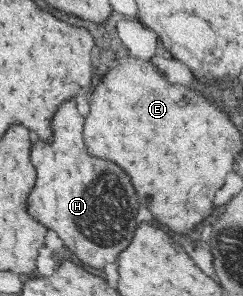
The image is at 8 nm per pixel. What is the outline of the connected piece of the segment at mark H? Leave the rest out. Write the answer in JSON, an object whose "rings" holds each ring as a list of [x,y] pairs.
{"rings":[[[75,101],[64,102],[56,116],[52,118],[52,128],[54,128],[54,142],[44,144],[38,142],[32,146],[31,163],[37,170],[37,177],[32,192],[28,195],[27,211],[41,225],[47,229],[54,230],[63,245],[78,257],[85,266],[92,268],[104,268],[106,264],[116,262],[118,254],[126,250],[126,246],[132,240],[132,234],[136,230],[136,214],[138,214],[138,198],[136,192],[130,184],[130,178],[112,162],[98,160],[90,154],[86,154],[86,145],[82,140],[84,118],[80,116]]]}

